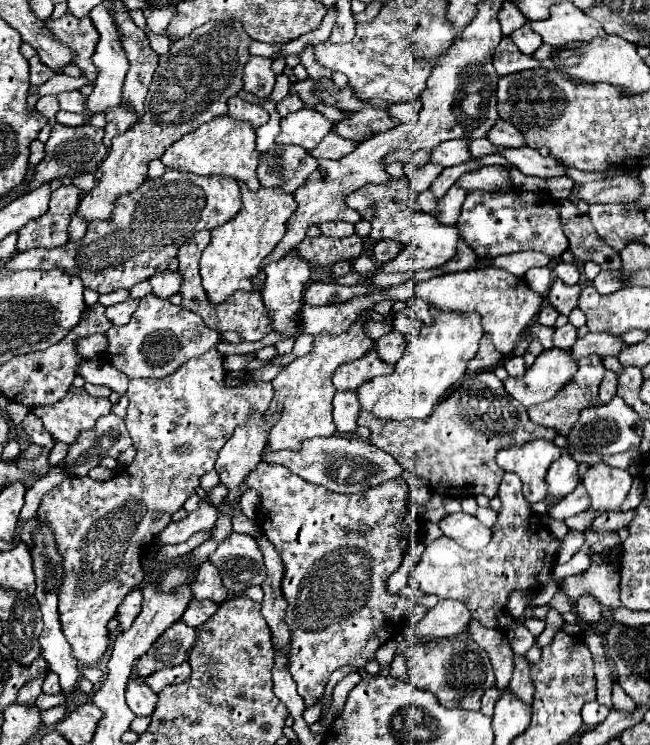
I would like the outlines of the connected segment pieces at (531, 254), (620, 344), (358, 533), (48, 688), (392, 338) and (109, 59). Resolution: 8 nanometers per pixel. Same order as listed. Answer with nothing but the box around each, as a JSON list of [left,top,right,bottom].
[[488,251,550,277],[572,333,626,359],[246,463,410,705],[42,671,62,693],[376,331,406,363],[56,3,128,125]]

